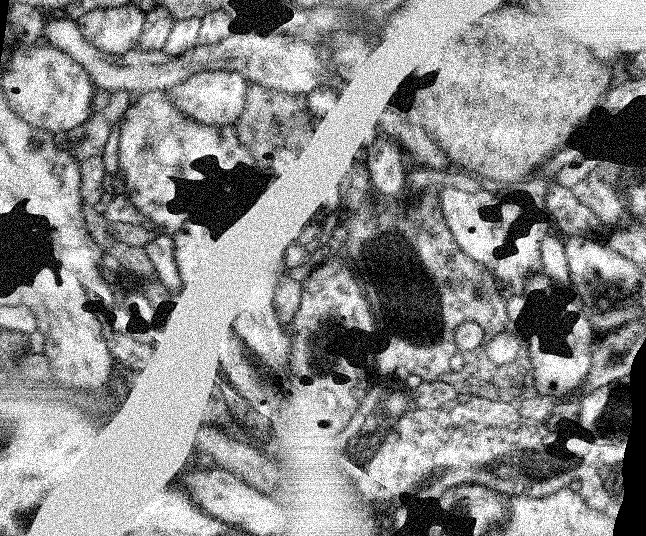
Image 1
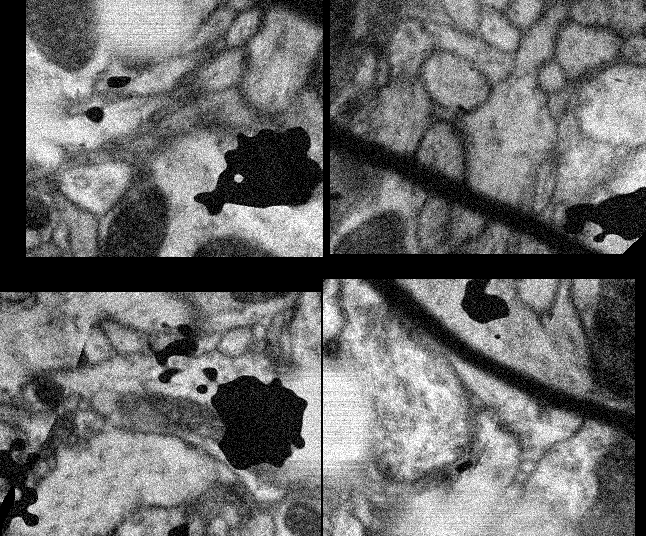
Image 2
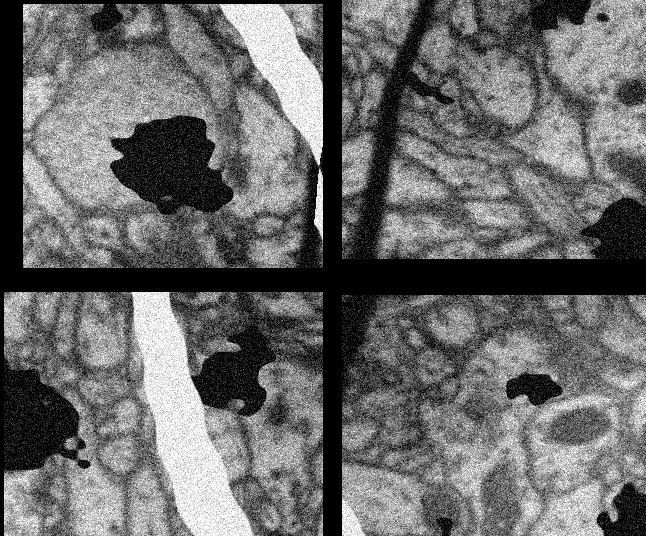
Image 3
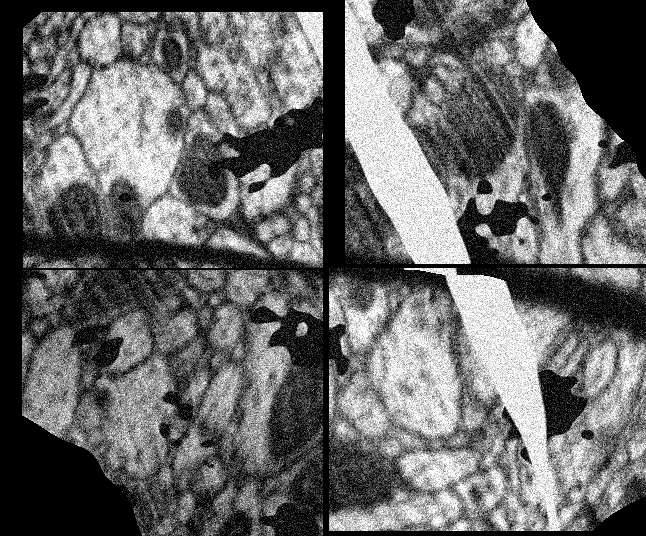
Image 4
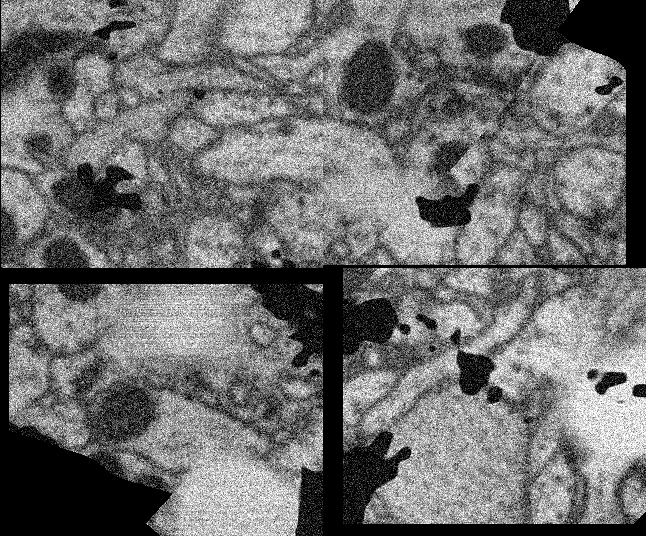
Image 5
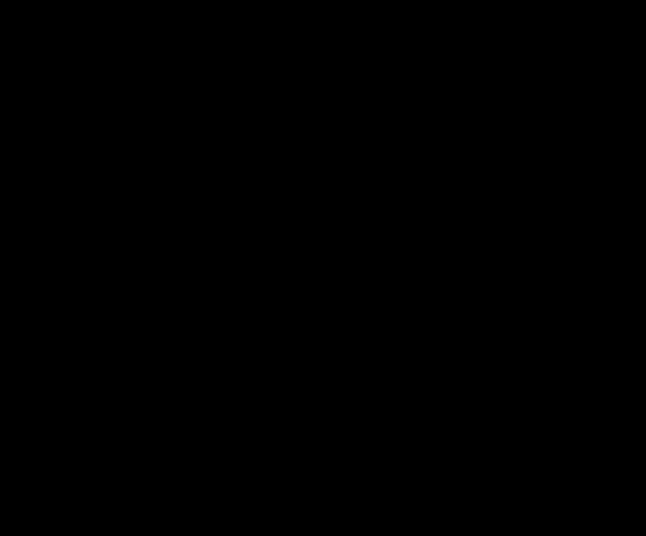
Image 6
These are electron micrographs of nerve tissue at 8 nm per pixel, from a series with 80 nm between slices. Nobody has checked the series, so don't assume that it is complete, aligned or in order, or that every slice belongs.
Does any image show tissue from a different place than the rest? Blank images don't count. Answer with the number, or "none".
4

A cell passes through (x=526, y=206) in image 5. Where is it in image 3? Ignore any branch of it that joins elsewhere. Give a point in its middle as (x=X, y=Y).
(x=123, y=419)

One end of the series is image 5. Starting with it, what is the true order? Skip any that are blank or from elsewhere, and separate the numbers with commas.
5, 3, 1, 2

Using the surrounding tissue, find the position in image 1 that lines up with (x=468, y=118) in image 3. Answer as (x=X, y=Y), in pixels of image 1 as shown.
(x=127, y=343)

